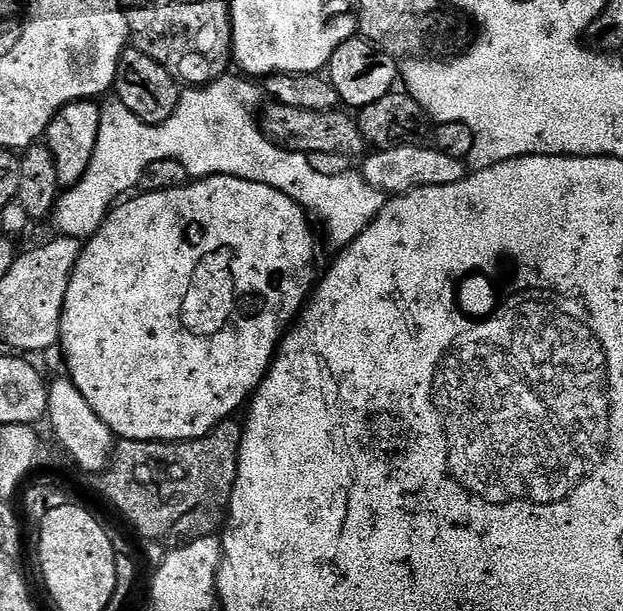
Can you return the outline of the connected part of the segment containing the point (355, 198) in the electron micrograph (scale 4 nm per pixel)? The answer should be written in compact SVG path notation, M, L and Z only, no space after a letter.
M242 76L230 77L215 78L213 82L205 86L183 89L175 111L168 116L166 122L157 126L150 126L148 123L142 122L119 100L105 103L101 107L102 119L100 120L99 136L90 166L79 182L69 187L57 199L56 215L58 214L58 226L62 229L61 233L67 238L89 239L90 235L95 234L105 222L111 207L123 196L129 195L131 193L129 190L141 180L142 170L156 165L157 162L170 161L179 162L191 174L189 177L194 180L223 174L268 184L272 188L284 192L284 196L297 202L315 219L318 217L322 221L323 228L326 229L326 238L334 245L335 251L340 251L348 244L352 244L352 240L356 240L356 236L360 236L360 232L364 232L364 228L368 228L368 224L372 224L374 217L386 206L387 195L383 194L381 190L372 188L358 172L324 176L323 173L312 169L307 155L296 154L293 150L284 150L278 143L270 141L266 137L263 127L259 123L258 126L254 123L254 110L250 107L254 98L250 93L253 92L255 83Z

